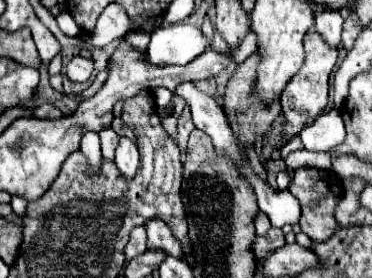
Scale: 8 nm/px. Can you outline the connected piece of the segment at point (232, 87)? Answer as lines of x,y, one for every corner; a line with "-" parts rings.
254,53
244,63
240,63
236,67
234,75
230,77
230,81
226,85
226,95
224,95
224,101
222,101
222,109
224,109
238,143
240,143
240,149
245,155
247,155
250,148
253,148
256,139
262,137
266,133
266,129
272,125
272,121
280,115
280,101
278,99
270,105
264,105
262,101
258,103
258,99
252,95
252,85
254,85
254,79
256,79
258,63
260,63
260,57

